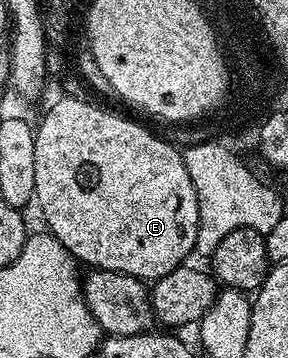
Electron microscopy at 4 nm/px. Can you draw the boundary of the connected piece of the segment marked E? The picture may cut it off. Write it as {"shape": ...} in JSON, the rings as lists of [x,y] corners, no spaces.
{"shape":[[[62,98],[47,113],[43,116],[43,121],[37,124],[35,128],[35,149],[33,150],[33,174],[35,175],[35,199],[34,203],[39,204],[39,208],[43,211],[43,220],[45,223],[46,231],[50,232],[51,235],[56,236],[60,242],[63,243],[69,251],[71,251],[72,256],[75,257],[76,261],[80,265],[88,264],[86,267],[88,269],[94,270],[96,268],[104,268],[105,270],[113,270],[114,272],[120,272],[121,274],[129,274],[130,276],[135,276],[138,280],[144,282],[154,282],[160,280],[165,274],[169,274],[174,268],[180,267],[184,263],[183,260],[187,255],[192,255],[195,252],[195,243],[197,242],[197,226],[199,225],[199,207],[197,206],[197,190],[193,190],[193,178],[189,178],[189,170],[185,170],[185,162],[183,161],[182,151],[177,147],[174,148],[167,140],[162,140],[159,136],[154,136],[147,128],[142,128],[135,120],[126,120],[123,116],[118,116],[115,112],[106,112],[103,108],[98,108],[95,104],[90,104],[87,98]]]}

